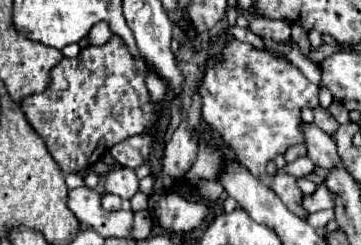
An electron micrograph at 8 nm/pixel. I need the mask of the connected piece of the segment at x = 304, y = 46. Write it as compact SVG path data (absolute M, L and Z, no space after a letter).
M291 25L291 39L299 45L301 53L307 57L307 51L309 51L309 37L307 37L307 31L301 29L301 25Z

